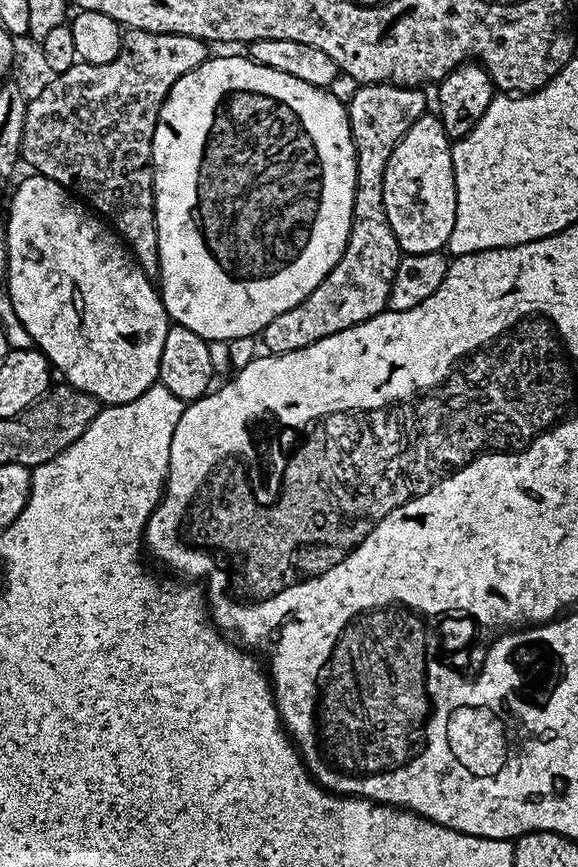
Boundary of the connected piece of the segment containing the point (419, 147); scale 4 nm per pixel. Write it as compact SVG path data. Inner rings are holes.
M425 114L406 130L386 162L384 179L386 218L404 254L430 254L445 247L456 217L456 175L452 165L452 144L439 115Z

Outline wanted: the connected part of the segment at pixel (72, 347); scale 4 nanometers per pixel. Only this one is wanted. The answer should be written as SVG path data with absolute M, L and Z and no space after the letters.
M28 174L28 177L11 193L12 205L8 208L8 274L6 291L12 300L14 310L26 326L29 341L48 358L48 363L57 373L60 372L65 381L73 388L82 390L99 400L101 405L125 404L141 396L151 384L160 378L160 363L162 362L162 346L166 346L166 334L170 327L168 312L160 301L157 285L144 273L140 264L132 255L127 244L116 235L115 231L99 215L90 211L89 205L77 198L58 182L39 174Z

